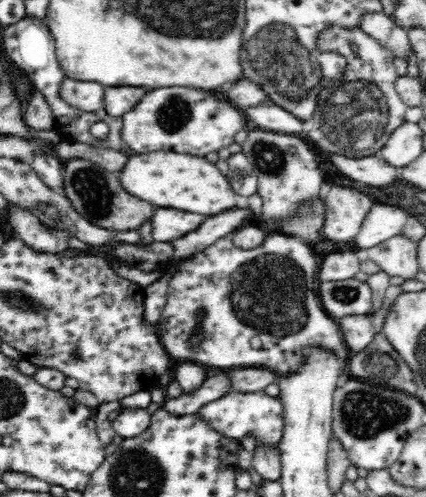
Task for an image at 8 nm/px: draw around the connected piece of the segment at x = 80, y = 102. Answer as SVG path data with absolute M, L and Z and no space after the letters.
M66 78L61 84L60 96L82 111L96 111L104 106L104 89L100 83Z

